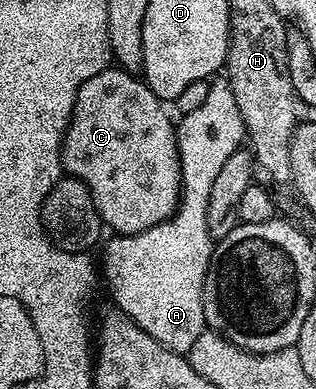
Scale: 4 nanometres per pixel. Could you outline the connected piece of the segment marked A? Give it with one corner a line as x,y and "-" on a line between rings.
229,80
210,81
208,95
194,111
181,115
176,125
178,158
182,164
182,193
176,211
164,223
139,233
111,236
102,253
100,273
110,284
110,297
123,313
156,343
173,353
189,354
192,343
207,328
204,279
208,275
215,238
208,231
208,195
224,163
247,140
244,119

